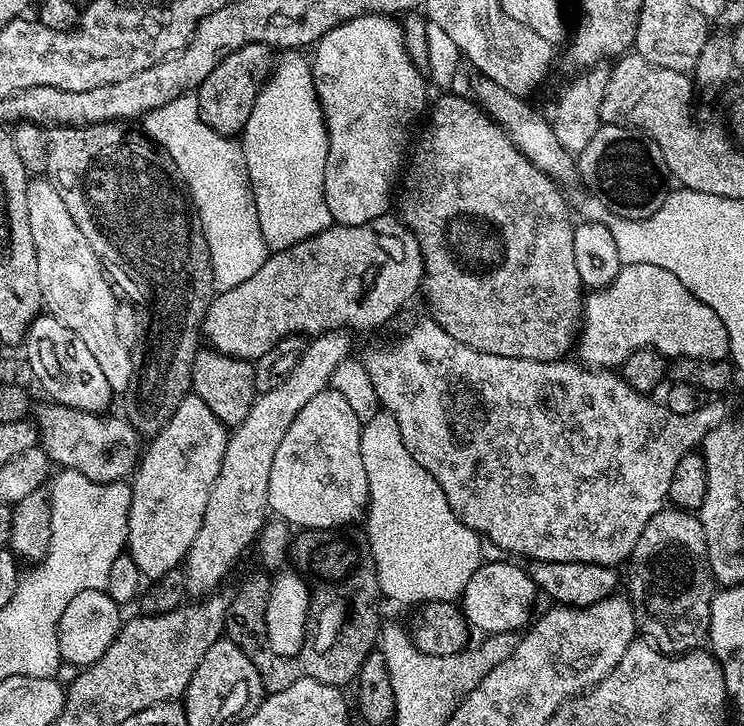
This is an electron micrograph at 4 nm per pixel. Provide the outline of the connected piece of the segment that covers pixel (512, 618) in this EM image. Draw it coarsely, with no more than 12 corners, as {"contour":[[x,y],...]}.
{"contour":[[484,562],[466,582],[464,619],[484,634],[533,619],[523,567]]}

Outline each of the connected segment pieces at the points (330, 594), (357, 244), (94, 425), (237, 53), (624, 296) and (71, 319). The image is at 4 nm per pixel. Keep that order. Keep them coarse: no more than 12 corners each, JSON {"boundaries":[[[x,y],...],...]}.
{"boundaries":[[[300,530],[302,650],[266,638],[267,579],[231,593],[227,639],[269,693],[351,685],[377,647],[380,583],[363,539]],[[392,214],[272,252],[203,339],[255,362],[384,324],[424,278]],[[35,405],[39,447],[94,482],[127,481],[142,456],[123,415]],[[274,52],[226,54],[194,92],[204,121],[243,133]],[[625,264],[584,297],[575,355],[723,360],[726,326],[670,270]],[[47,178],[26,208],[45,313],[85,343],[114,394],[132,351],[118,296]]]}

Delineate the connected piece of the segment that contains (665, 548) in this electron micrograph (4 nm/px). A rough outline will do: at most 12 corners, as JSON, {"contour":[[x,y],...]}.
{"contour":[[661,508],[627,591],[659,652],[707,641],[718,591],[699,515]]}

